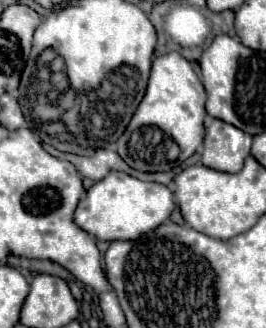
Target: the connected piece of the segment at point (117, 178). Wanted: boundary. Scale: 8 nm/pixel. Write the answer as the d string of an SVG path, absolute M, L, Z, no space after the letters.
M111 172L107 178L95 182L79 200L75 210L75 224L97 240L135 240L163 224L173 208L173 194L167 186L157 182L143 182L125 172Z

